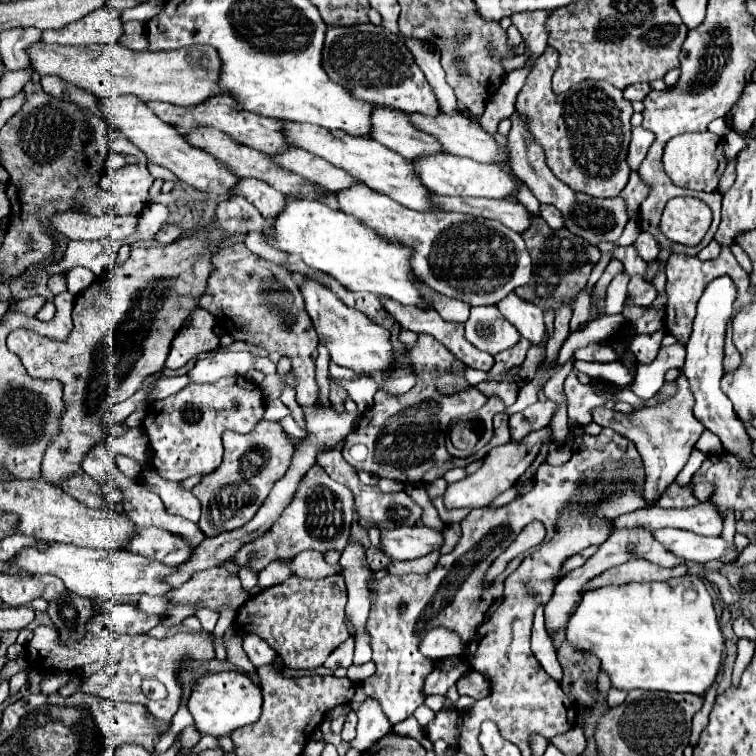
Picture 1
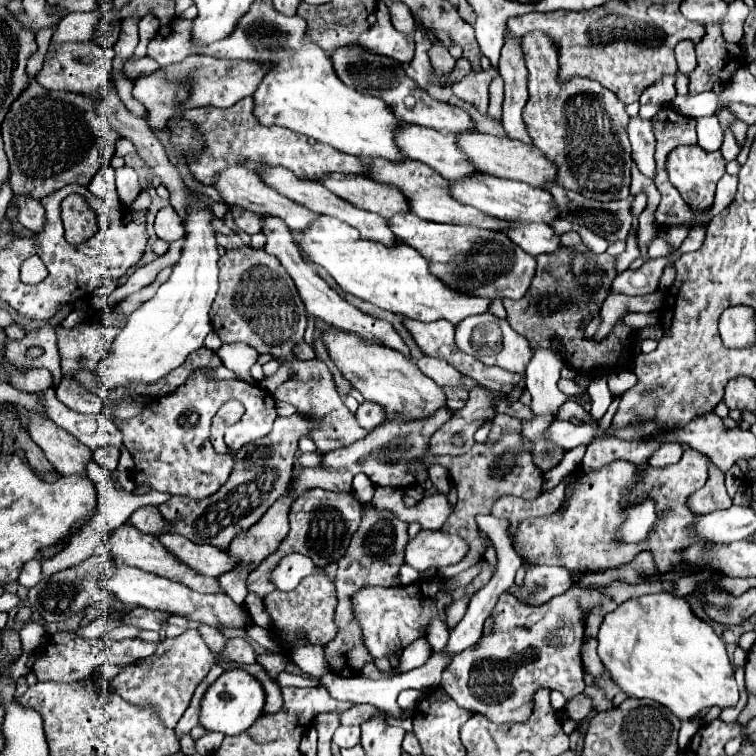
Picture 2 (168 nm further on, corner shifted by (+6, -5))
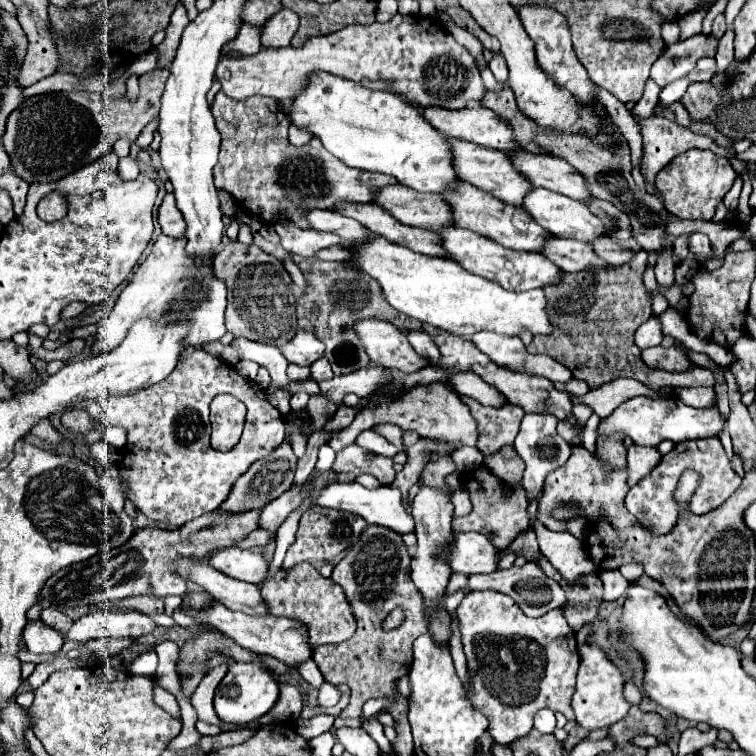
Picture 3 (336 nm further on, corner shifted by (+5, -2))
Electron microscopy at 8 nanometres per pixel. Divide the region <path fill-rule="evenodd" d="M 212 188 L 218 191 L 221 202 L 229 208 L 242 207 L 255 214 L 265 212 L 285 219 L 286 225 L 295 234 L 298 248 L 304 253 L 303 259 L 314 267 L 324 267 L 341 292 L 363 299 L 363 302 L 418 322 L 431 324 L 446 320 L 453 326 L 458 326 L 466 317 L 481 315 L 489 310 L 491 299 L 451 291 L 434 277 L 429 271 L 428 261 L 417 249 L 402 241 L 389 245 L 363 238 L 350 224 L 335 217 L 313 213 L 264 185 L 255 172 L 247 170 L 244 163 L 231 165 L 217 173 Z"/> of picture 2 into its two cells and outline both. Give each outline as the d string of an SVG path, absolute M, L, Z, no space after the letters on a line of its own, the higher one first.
M241 163L239 165L231 165L222 172L217 173L214 177L213 189L219 193L222 203L232 207L242 207L243 210L258 214L259 212L269 213L271 215L285 219L286 225L297 232L299 228L305 228L311 220L315 220L316 213L307 210L306 207L294 203L291 199L287 199L284 195L271 189L260 181L252 170L247 170L247 165Z
M317 214L315 220L311 220L310 224L307 224L305 228L299 228L294 234L298 248L300 247L304 253L303 259L313 264L314 267L324 267L330 278L339 285L341 292L363 299L363 302L368 302L391 313L427 324L446 320L453 323L453 326L458 326L458 323L466 317L487 313L491 305L491 299L469 297L469 295L451 291L430 273L428 261L418 253L417 249L402 241L389 245L368 240L363 238L361 233L350 224L323 214Z

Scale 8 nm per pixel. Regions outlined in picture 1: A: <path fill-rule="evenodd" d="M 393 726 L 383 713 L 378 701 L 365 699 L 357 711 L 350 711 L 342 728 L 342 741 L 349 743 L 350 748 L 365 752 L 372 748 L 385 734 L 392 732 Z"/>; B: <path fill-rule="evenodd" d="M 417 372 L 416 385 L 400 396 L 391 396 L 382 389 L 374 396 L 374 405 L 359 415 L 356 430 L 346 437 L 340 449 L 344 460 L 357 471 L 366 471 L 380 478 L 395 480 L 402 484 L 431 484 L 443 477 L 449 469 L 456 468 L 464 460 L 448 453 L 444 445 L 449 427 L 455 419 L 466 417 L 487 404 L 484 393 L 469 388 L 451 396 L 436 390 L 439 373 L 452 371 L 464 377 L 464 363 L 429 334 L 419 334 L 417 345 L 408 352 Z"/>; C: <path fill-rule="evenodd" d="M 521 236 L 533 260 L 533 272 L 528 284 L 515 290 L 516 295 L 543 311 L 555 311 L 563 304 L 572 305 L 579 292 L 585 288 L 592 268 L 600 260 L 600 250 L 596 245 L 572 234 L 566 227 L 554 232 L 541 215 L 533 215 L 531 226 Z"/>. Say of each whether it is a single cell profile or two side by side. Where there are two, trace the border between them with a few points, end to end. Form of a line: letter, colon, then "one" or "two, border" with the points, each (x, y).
A: two, border (357, 711), (356, 732), (349, 743)
B: one
C: one

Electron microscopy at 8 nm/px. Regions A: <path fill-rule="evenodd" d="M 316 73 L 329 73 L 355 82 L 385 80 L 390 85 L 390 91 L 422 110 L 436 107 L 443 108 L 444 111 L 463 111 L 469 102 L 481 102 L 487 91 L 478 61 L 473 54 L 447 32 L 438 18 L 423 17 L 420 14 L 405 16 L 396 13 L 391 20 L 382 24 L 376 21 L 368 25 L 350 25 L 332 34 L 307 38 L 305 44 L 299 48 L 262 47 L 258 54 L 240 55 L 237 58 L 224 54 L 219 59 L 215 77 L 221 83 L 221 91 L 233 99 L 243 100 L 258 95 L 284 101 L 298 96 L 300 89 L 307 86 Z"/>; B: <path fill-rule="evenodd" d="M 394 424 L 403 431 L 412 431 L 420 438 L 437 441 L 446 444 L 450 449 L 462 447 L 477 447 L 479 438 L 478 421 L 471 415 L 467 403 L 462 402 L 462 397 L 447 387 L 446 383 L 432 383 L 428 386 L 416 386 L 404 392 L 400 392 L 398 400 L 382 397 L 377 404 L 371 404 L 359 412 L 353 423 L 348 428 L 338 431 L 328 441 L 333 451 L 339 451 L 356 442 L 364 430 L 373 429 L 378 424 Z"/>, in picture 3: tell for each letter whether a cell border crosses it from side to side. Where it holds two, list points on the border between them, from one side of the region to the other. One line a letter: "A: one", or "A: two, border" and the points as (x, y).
A: one
B: one

